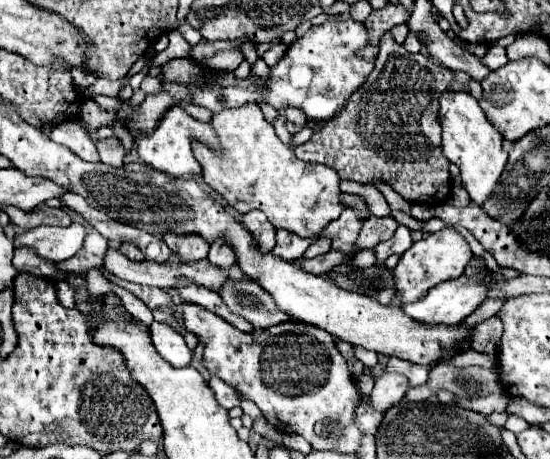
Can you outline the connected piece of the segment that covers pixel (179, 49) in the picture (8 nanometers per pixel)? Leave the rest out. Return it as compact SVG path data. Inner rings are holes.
M175 29L169 33L169 47L161 53L157 53L157 57L152 60L152 67L161 66L167 63L167 59L179 59L179 57L187 57L189 55L191 45L183 39L183 35Z

